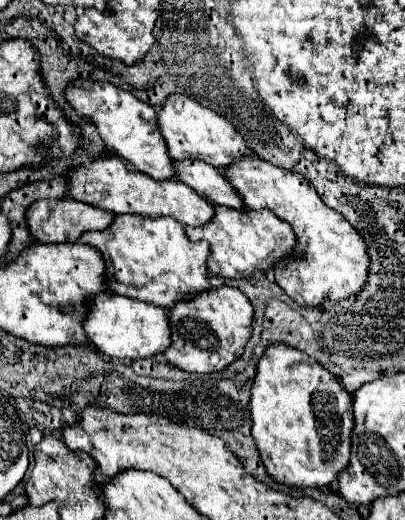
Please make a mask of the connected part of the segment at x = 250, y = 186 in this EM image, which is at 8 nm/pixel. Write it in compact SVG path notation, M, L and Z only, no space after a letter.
M247 156L247 160L239 160L231 172L225 172L225 178L251 210L269 208L277 218L291 224L297 234L299 256L295 256L295 260L283 260L283 264L275 268L275 280L289 298L299 306L319 308L325 300L339 302L363 290L371 264L363 236L347 224L343 214L325 206L315 188L301 174L275 168L257 156Z

